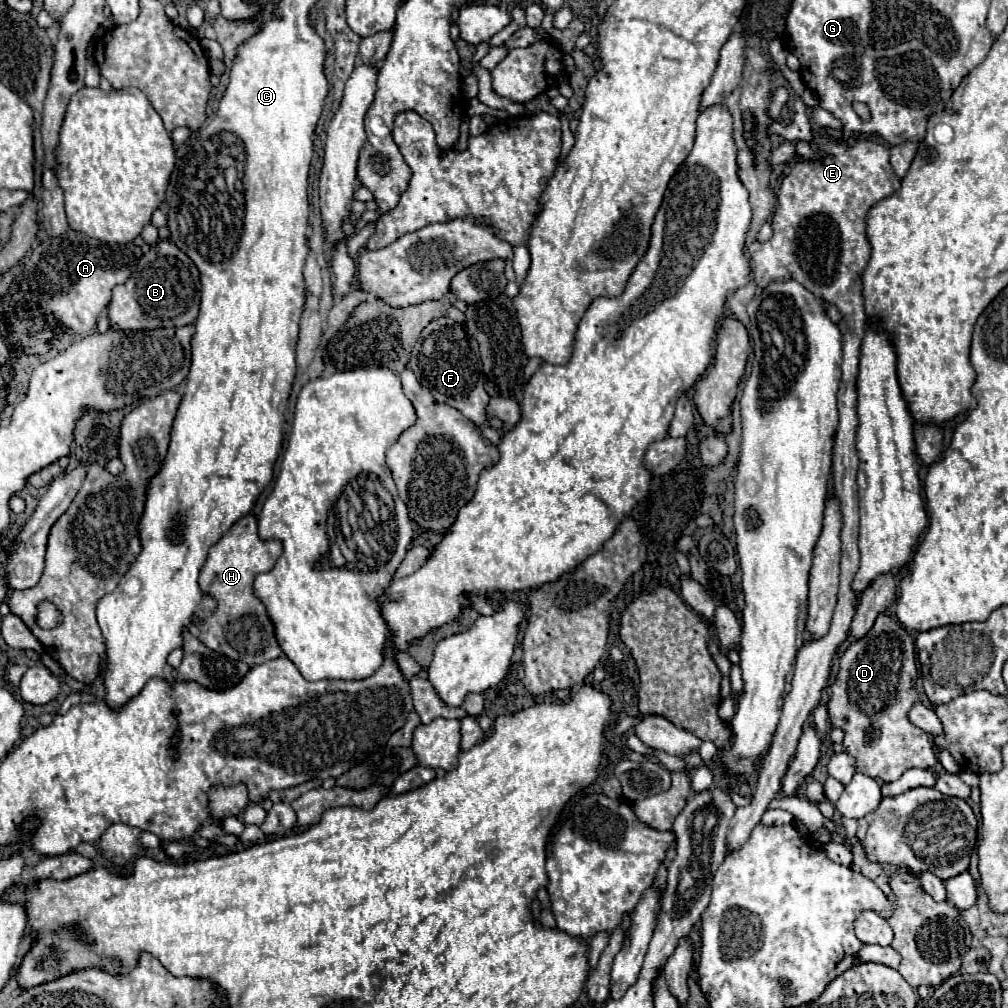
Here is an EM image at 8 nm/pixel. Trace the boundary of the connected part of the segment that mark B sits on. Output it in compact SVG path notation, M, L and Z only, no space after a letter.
M159 240L151 246L149 254L141 256L141 260L137 262L137 270L129 276L129 280L123 286L113 288L113 298L107 316L111 328L119 328L121 332L185 326L185 324L193 324L199 314L199 296L201 296L201 282L193 260L185 252L181 252L171 240Z

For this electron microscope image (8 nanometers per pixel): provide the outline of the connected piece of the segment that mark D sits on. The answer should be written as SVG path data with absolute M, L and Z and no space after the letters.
M881 614L873 628L861 640L853 642L839 660L839 674L831 686L831 700L827 702L831 724L845 732L843 748L857 758L857 770L871 778L881 778L883 782L893 782L901 778L911 768L931 768L937 762L931 734L923 732L909 720L911 706L919 700L913 678L917 678L915 664L915 640L909 632L893 618Z

